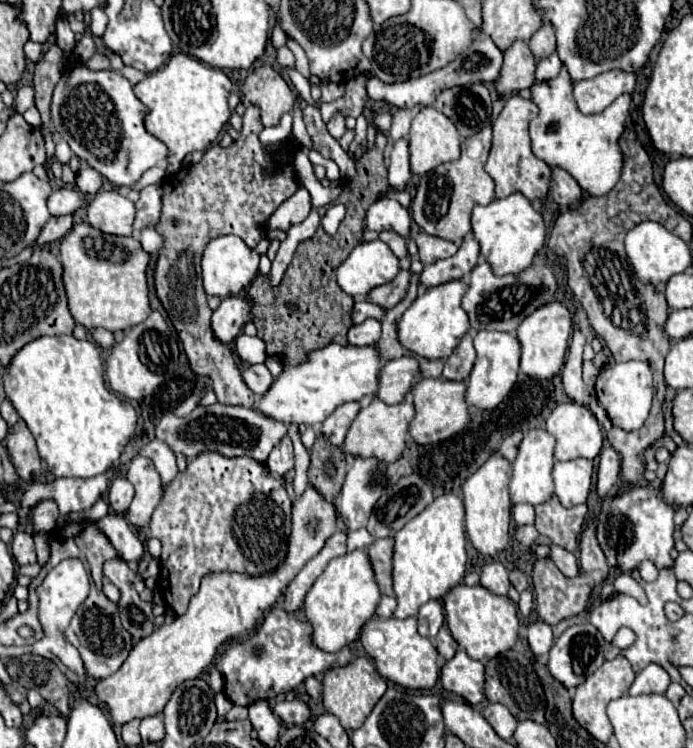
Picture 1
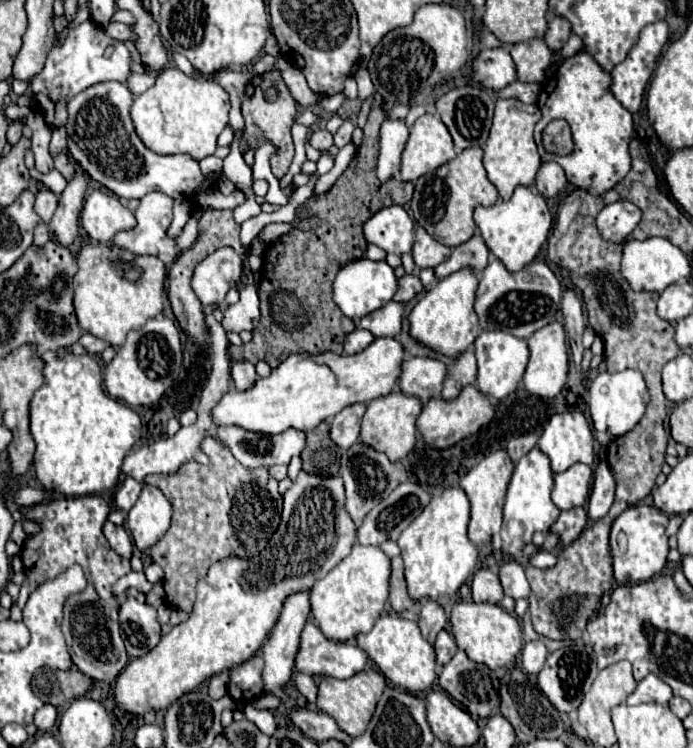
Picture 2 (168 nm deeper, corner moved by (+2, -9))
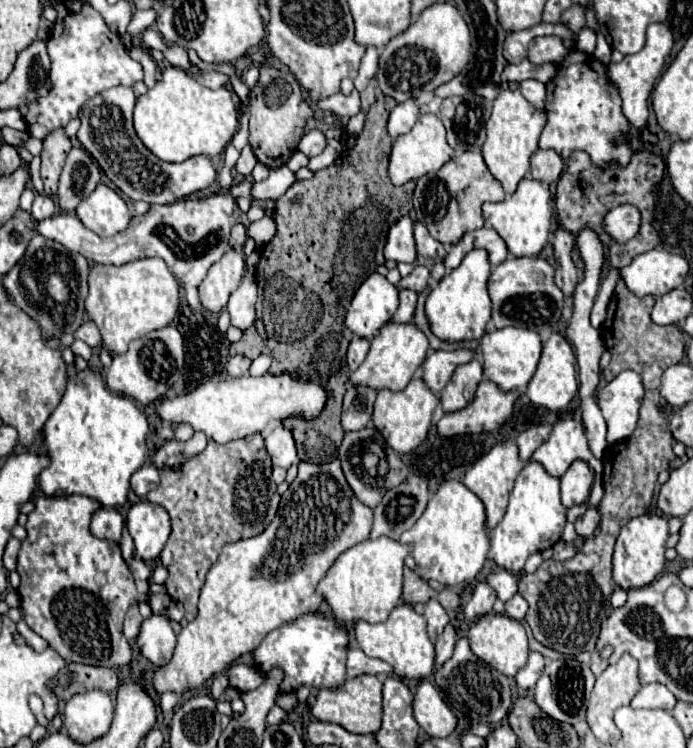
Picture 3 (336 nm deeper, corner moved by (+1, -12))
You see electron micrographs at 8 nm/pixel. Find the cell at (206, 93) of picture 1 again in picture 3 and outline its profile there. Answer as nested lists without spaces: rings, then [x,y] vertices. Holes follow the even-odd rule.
[[[168,66],[162,72],[162,80],[150,88],[144,96],[136,98],[136,108],[134,108],[134,128],[142,144],[160,160],[164,162],[184,162],[190,156],[208,156],[216,158],[224,152],[226,144],[232,140],[232,136],[238,130],[238,112],[236,104],[232,100],[232,92],[228,88],[218,88],[210,90],[204,84],[200,84],[192,74]]]

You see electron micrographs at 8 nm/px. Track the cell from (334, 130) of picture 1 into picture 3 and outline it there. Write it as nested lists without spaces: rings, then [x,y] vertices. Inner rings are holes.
[[[310,130],[302,136],[300,144],[298,144],[298,150],[304,152],[308,158],[312,156],[318,156],[322,150],[326,148],[326,136],[322,130]]]

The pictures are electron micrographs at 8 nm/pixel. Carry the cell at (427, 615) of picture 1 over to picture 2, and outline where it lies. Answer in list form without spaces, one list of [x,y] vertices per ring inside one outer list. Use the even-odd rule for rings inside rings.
[[[425,601],[423,607],[421,607],[421,613],[419,613],[419,629],[423,633],[423,637],[433,643],[437,633],[441,629],[445,629],[447,625],[447,615],[443,611],[443,607],[437,603],[437,601]]]

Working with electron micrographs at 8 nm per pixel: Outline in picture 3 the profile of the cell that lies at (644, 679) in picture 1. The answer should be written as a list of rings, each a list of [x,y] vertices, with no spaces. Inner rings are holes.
[[[646,684],[640,688],[640,692],[632,698],[632,708],[662,708],[670,712],[676,704],[674,694],[664,684]]]

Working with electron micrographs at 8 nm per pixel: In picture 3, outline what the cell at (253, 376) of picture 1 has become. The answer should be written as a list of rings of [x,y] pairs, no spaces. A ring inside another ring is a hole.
[[[232,356],[226,364],[226,370],[232,378],[238,378],[238,376],[246,376],[248,374],[248,368],[250,368],[250,358],[246,356]]]

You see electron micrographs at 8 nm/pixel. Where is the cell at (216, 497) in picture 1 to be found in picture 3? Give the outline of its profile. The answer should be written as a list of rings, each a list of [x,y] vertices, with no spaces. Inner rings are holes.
[[[260,434],[248,436],[244,440],[232,440],[228,444],[216,444],[214,440],[208,440],[206,450],[200,456],[192,458],[188,464],[180,466],[178,472],[162,470],[158,488],[148,492],[148,500],[162,504],[168,510],[172,520],[172,534],[168,538],[168,544],[164,546],[164,568],[168,570],[166,590],[172,596],[172,600],[184,604],[186,618],[190,622],[196,618],[198,592],[204,584],[206,572],[218,560],[222,546],[232,544],[236,540],[258,536],[274,520],[276,510],[268,510],[270,508],[270,494],[268,494],[270,472],[272,472],[272,464],[268,460],[268,454],[264,452],[264,440]]]

